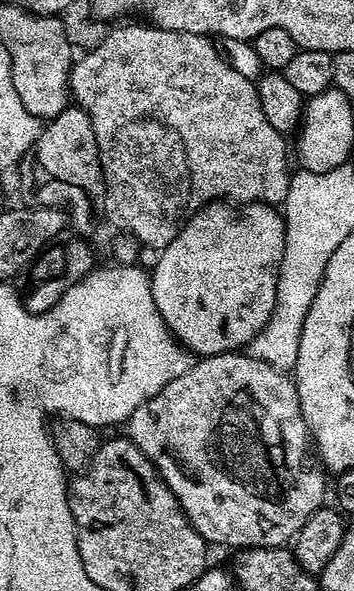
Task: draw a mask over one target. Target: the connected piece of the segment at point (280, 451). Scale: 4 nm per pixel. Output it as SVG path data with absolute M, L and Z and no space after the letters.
M239 350L222 352L216 356L205 356L196 359L191 368L185 370L185 374L181 374L181 378L173 378L169 386L165 386L157 394L153 394L153 398L137 406L137 410L133 410L133 414L125 422L126 439L132 440L151 459L151 464L159 471L159 477L167 483L169 490L177 498L181 510L187 515L187 520L208 545L224 544L225 547L231 548L230 550L281 548L290 545L301 530L301 526L309 522L309 518L317 509L324 507L323 491L326 488L328 491L329 480L326 480L328 477L320 461L309 451L309 433L301 410L299 395L295 389L295 381L288 373L286 376L281 371L278 367L269 366Z

